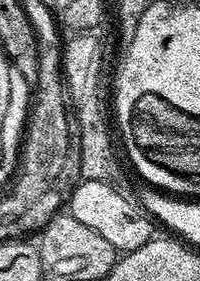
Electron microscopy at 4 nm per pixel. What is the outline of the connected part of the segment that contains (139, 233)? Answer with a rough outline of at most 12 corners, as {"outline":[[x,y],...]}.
{"outline":[[79,181],[68,212],[119,253],[144,247],[156,225],[108,181]]}

